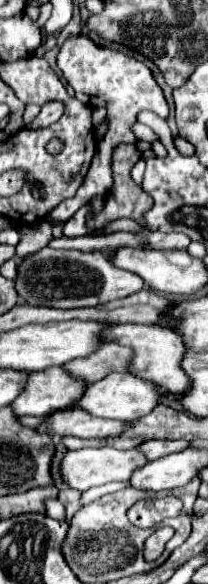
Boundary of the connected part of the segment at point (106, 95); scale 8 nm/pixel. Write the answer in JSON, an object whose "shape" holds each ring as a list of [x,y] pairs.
{"shape":[[[69,37],[57,55],[57,67],[61,69],[65,81],[75,89],[75,97],[81,99],[85,105],[93,107],[93,99],[103,99],[103,105],[105,105],[107,117],[109,117],[109,131],[103,137],[103,141],[98,142],[97,153],[92,159],[83,185],[77,189],[77,195],[73,199],[61,201],[45,217],[49,223],[57,223],[57,221],[65,223],[85,201],[89,201],[97,193],[107,193],[113,187],[111,169],[113,149],[117,149],[123,143],[135,143],[131,125],[135,123],[135,117],[139,111],[149,109],[149,111],[155,111],[163,119],[167,119],[167,115],[169,115],[169,107],[161,93],[161,87],[155,83],[147,65],[143,65],[141,61],[131,59],[119,51],[99,49],[87,37]]]}

